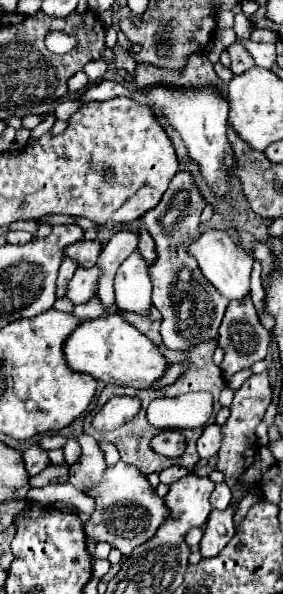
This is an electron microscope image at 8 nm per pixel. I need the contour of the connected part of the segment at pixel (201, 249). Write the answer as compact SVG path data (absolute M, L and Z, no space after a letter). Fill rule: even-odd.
M201 227L199 237L187 247L189 255L193 255L199 263L201 273L217 287L217 291L227 299L243 299L249 293L249 277L253 267L253 253L237 245L225 231L213 227Z

